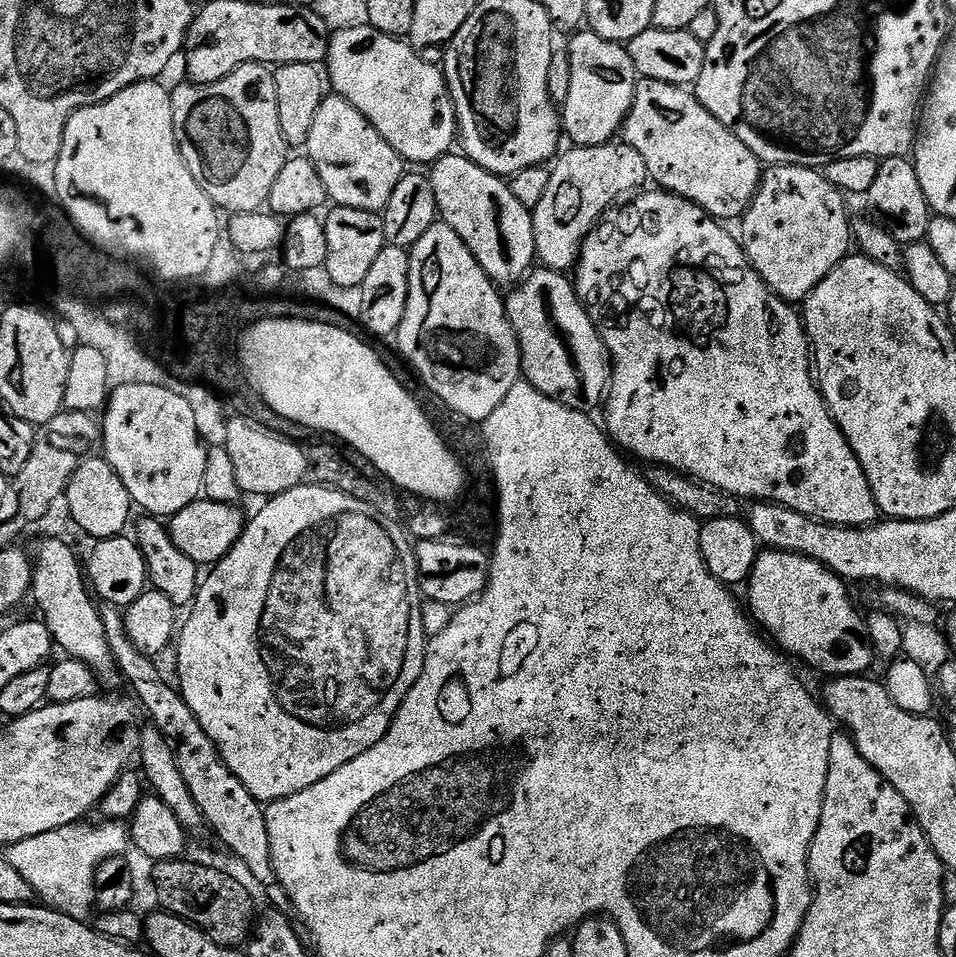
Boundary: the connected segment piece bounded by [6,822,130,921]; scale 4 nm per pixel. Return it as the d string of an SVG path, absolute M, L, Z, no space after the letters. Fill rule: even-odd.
M88 822L67 824L58 830L7 845L6 848L10 866L14 866L14 870L26 878L26 882L30 882L33 893L47 907L75 920L87 921L88 915L97 907L95 872L98 868L107 859L125 855L130 848L130 828L127 823L99 823L93 828Z

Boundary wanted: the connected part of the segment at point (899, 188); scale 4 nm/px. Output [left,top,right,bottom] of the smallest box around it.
[866,156,934,246]

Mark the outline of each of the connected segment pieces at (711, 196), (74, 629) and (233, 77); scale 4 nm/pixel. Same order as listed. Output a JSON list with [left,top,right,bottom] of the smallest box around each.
[[622,79,762,222],[31,540,116,677],[171,64,290,214]]

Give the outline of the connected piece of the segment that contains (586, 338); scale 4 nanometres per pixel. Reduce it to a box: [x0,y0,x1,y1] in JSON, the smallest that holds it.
[504,266,612,413]

